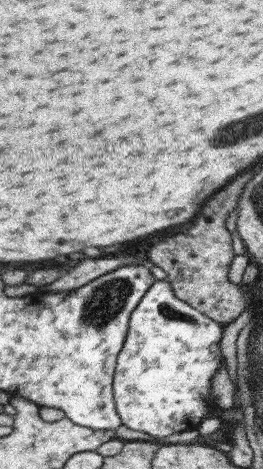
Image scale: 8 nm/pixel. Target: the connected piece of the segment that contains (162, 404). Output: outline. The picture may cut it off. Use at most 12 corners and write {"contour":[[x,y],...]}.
{"contour":[[154,280],[115,361],[120,424],[149,441],[212,407],[223,324]]}

